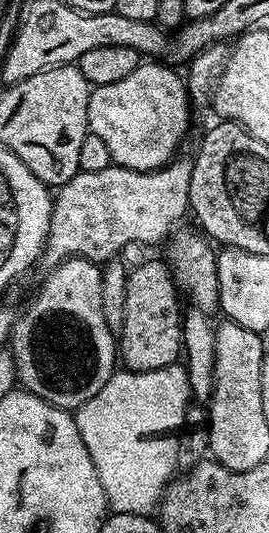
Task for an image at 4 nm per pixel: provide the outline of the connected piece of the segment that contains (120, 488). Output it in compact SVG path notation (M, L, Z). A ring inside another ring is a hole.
M177 363L145 373L113 372L102 391L75 410L82 443L94 459L112 513L157 512L177 472L178 434L186 424L189 404L188 370Z

